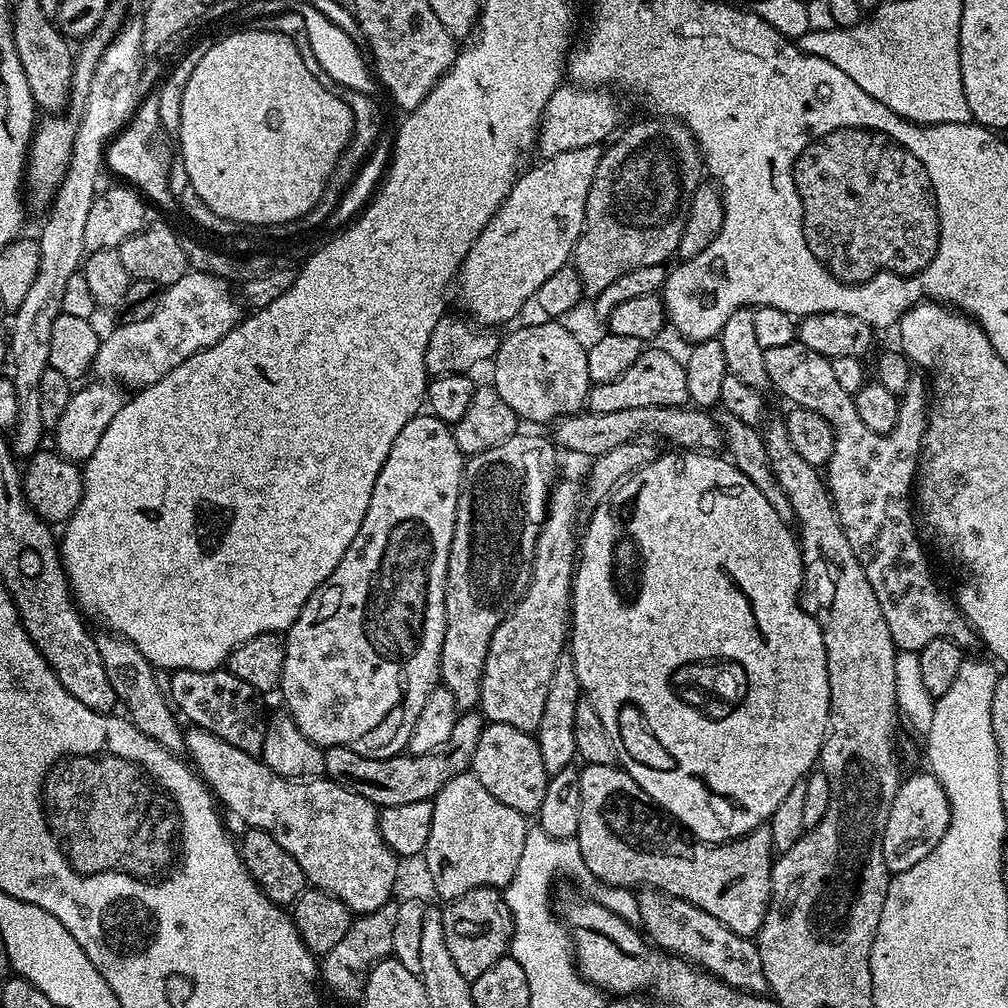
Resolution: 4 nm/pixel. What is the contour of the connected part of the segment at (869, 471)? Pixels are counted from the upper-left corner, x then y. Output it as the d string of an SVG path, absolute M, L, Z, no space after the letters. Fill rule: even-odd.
M799 342L766 348L764 357L769 385L776 387L789 400L789 405L822 414L834 430L834 450L826 465L828 493L842 522L846 542L850 542L850 550L854 550L858 562L864 565L866 582L874 589L878 606L882 606L882 618L890 626L890 638L894 638L897 649L919 654L922 646L934 642L934 638L946 638L959 648L971 649L978 637L972 625L960 615L949 593L947 596L936 585L914 519L914 481L922 459L930 407L925 377L911 376L904 393L898 397L898 422L894 422L894 430L878 434L862 426L862 418L858 418L852 401L853 393L842 390L834 379L831 360L814 354L810 346Z

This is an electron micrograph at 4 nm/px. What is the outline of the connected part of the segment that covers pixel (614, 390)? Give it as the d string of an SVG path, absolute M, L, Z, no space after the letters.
M648 346L641 351L638 362L626 370L614 382L592 384L588 389L587 411L611 414L617 410L638 410L639 408L679 408L689 403L686 386L686 370L683 363L675 360L668 352Z

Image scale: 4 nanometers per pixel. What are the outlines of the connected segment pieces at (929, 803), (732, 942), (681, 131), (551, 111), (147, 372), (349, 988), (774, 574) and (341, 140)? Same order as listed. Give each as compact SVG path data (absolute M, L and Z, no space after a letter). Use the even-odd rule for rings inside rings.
M925 774L912 776L909 780L907 777L896 792L894 802L890 806L890 818L886 818L882 834L882 858L889 873L909 870L921 862L922 858L926 858L933 845L941 842L950 822L950 802L935 776Z
M640 890L636 892L636 901L640 911L639 923L644 924L643 931L655 947L703 968L741 994L768 992L760 950L749 937L734 934L734 930L718 922L714 914L706 914L706 910L694 906L689 900L671 896L668 892Z
M651 119L632 124L628 129L625 127L600 153L594 182L590 182L590 190L586 194L584 228L571 258L582 278L585 297L595 298L602 294L610 282L622 278L622 274L630 274L630 270L655 264L667 265L668 259L679 253L682 230L688 221L688 207L692 204L696 189L702 184L702 157L692 131L682 121Z
M591 86L571 87L556 88L550 96L550 102L546 102L546 110L540 119L540 130L535 142L538 152L540 148L541 157L562 154L566 150L582 150L582 146L591 144L603 145L621 127L620 104L608 93L611 91Z
M188 271L178 282L161 291L158 310L154 310L150 318L129 324L117 323L117 328L101 339L91 375L100 382L115 382L125 389L132 388L128 390L139 390L166 378L174 366L182 366L186 358L214 346L240 323L241 301L238 296L236 301L232 289L233 285L222 277Z
M389 902L373 912L357 915L353 919L350 930L323 956L318 964L318 972L328 983L328 988L340 1000L359 1001L364 995L364 983L368 977L368 971L379 960L387 960L392 956L392 943L394 942L394 914L396 904Z
M668 450L665 454L657 455L654 462L650 462L646 466L642 466L636 472L632 473L618 489L618 496L628 503L628 532L636 539L636 548L640 551L640 589L636 592L636 597L627 604L620 597L620 592L616 589L616 580L612 577L612 551L616 548L616 539L619 538L620 532L616 529L616 516L610 509L604 508L608 506L600 506L595 509L596 512L588 520L588 529L583 529L582 539L578 544L578 560L574 575L572 577L572 607L570 609L570 655L574 662L574 670L578 674L578 682L583 699L587 700L590 706L594 706L594 714L598 714L598 718L602 718L602 726L606 726L606 734L610 734L612 744L616 748L616 758L619 767L630 774L630 778L634 778L634 782L638 782L638 786L642 786L642 790L646 790L646 794L650 794L650 798L658 805L664 808L671 816L676 819L676 823L683 826L697 841L705 844L723 844L729 840L736 840L739 836L746 835L754 829L767 825L769 818L774 814L774 810L778 810L779 803L786 798L786 794L790 792L796 785L807 777L808 773L813 771L814 765L819 761L820 751L824 745L824 736L828 733L828 711L830 710L830 682L826 674L826 646L822 642L822 630L820 629L820 621L815 615L812 616L808 612L803 612L796 605L796 595L800 592L800 583L804 580L804 561L800 545L797 537L794 535L793 529L790 527L789 521L778 518L778 510L774 510L774 506L770 506L770 502L766 502L766 494L762 494L762 490L758 490L758 486L754 486L754 482L750 482L750 478L746 478L746 474L742 474L742 470L738 470L731 462L720 454L709 454L704 450ZM728 628L736 628L736 632L740 632L740 636L736 636L736 640L740 640L740 644L736 644L736 648L740 648L740 660L744 660L744 668L748 668L748 676L752 676L752 696L748 696L748 704L744 704L744 708L740 708L740 712L736 712L736 716L732 716L732 720L720 720L720 724L708 724L708 720L700 720L700 716L696 716L696 712L688 712L688 708L680 708L680 704L676 704L676 700L672 700L672 692L668 692L668 684L664 684L664 680L668 680L668 672L672 672L672 668L676 668L676 664L684 664L684 660L696 660L696 656L732 656L732 632L728 632Z
M253 30L253 32L236 32L233 36L226 37L225 40L219 41L219 39L217 39L215 43L213 43L212 48L206 51L206 56L195 66L194 74L190 74L189 81L186 82L186 90L182 95L182 118L180 119L180 130L178 133L180 148L178 144L178 152L179 155L180 152L184 155L184 172L188 175L187 183L198 192L198 197L202 198L202 202L204 202L210 210L214 210L215 214L221 215L222 218L233 220L233 222L239 226L245 226L245 224L269 224L269 226L275 226L278 224L288 224L291 220L299 220L300 217L306 215L311 208L316 205L318 198L324 192L324 187L328 185L328 179L334 170L334 166L338 162L338 158L344 152L344 147L350 142L353 126L354 118L352 117L350 106L346 106L346 102L342 102L342 98L338 98L332 89L322 86L322 82L318 82L318 78L314 78L314 74L310 74L310 69L307 68L306 62L302 62L302 54L298 54L298 46L294 46L294 42L290 42L290 38L286 38L277 32L262 32L259 30Z

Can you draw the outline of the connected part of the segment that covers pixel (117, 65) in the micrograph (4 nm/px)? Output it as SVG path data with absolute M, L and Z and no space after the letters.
M129 19L116 33L116 37L106 46L102 58L98 62L94 74L94 82L90 84L88 97L82 102L84 113L78 116L76 138L72 158L64 180L56 192L56 198L50 206L48 221L38 235L40 245L40 262L38 274L26 290L26 298L22 298L22 306L14 310L16 316L10 323L10 357L12 356L13 372L10 378L14 382L14 390L18 390L18 418L10 447L17 457L27 458L41 447L40 435L46 432L42 422L42 413L38 407L38 389L42 383L42 370L49 368L50 329L54 326L54 318L62 312L62 297L66 285L75 272L81 271L82 261L86 255L86 218L90 214L90 206L94 206L94 198L98 195L96 179L100 176L100 167L106 164L106 149L116 133L131 120L140 105L140 56L144 52L142 34L143 19Z

